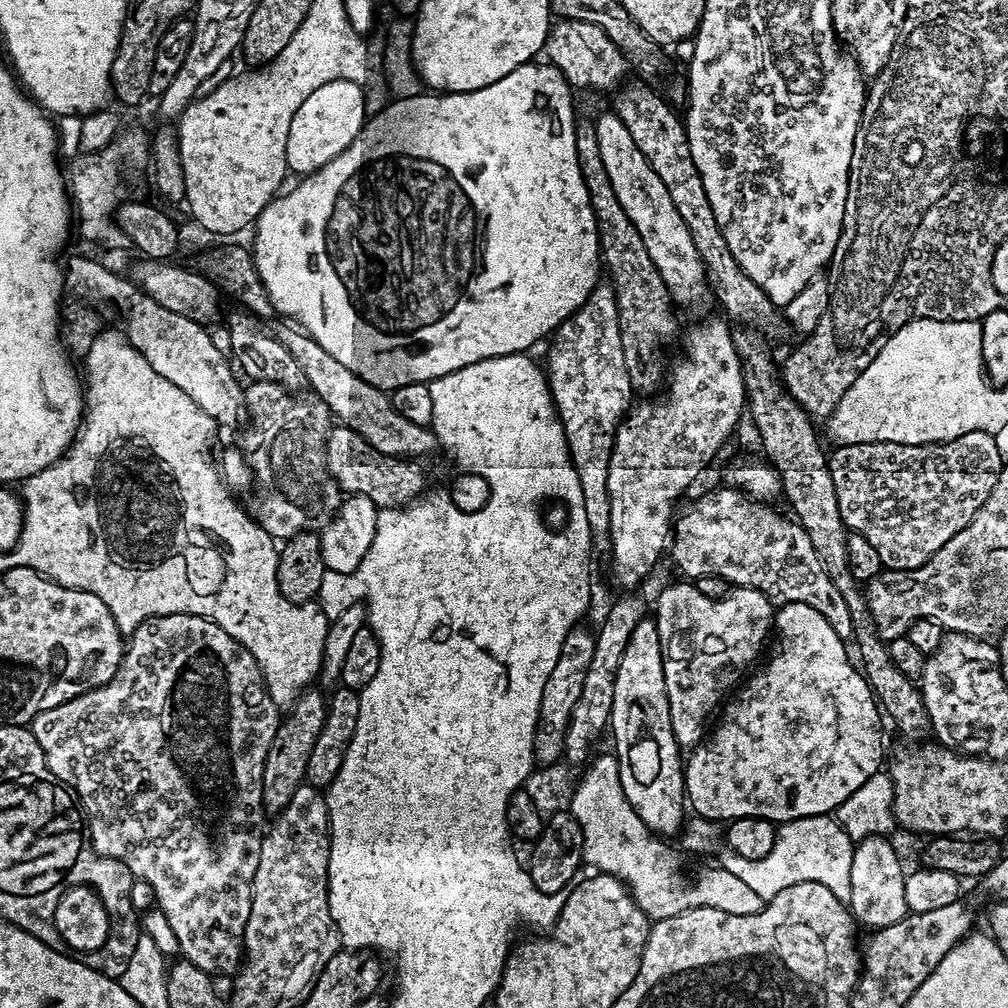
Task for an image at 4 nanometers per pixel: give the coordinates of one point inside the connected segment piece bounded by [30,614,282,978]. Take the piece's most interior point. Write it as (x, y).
(166, 759)

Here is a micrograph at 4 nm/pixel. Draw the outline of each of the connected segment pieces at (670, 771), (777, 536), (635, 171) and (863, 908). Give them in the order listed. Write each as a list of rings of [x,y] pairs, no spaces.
[[[645,618],[634,626],[634,634],[630,634],[630,642],[626,642],[626,654],[622,654],[622,662],[618,662],[611,732],[626,802],[630,802],[634,814],[638,814],[657,837],[675,837],[686,819],[685,761],[670,726],[670,702],[666,698],[666,678],[655,619]]]
[[[724,486],[721,492],[694,501],[684,513],[682,512],[675,517],[674,531],[670,536],[670,556],[672,552],[673,562],[680,567],[680,572],[684,575],[681,577],[692,582],[701,582],[700,580],[706,579],[707,576],[717,576],[720,580],[729,580],[729,585],[758,590],[776,606],[790,602],[806,602],[806,606],[814,606],[814,610],[818,610],[818,614],[822,614],[822,618],[826,618],[826,622],[834,626],[839,636],[851,637],[850,609],[846,606],[842,594],[838,594],[838,586],[830,582],[830,574],[826,574],[814,550],[814,542],[810,542],[810,534],[806,534],[806,530],[802,530],[802,526],[796,523],[795,519],[787,515],[779,516],[772,506],[753,500],[751,496],[731,486]]]
[[[605,110],[600,117],[595,117],[594,123],[598,134],[598,151],[602,154],[602,162],[606,162],[606,174],[610,174],[610,186],[614,186],[614,194],[618,194],[618,202],[622,202],[622,210],[626,210],[630,222],[634,222],[654,266],[658,266],[658,274],[662,274],[662,282],[666,282],[668,293],[672,295],[673,305],[681,309],[698,307],[710,296],[708,279],[704,277],[704,263],[700,261],[698,249],[694,246],[694,238],[690,238],[690,230],[686,230],[686,222],[682,222],[678,209],[675,208],[670,193],[666,190],[666,185],[662,183],[662,178],[658,178],[658,174],[654,174],[654,166],[646,162],[646,154],[638,150],[622,118],[618,118],[611,110]]]
[[[887,835],[871,836],[859,841],[854,847],[854,858],[850,862],[850,894],[846,901],[855,923],[865,924],[868,930],[875,930],[894,926],[894,922],[909,915],[905,875]]]

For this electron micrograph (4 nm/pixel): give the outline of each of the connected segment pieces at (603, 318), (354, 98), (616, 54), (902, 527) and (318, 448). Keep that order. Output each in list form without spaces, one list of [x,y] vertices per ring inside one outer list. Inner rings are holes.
[[[611,283],[597,284],[584,305],[556,327],[550,343],[546,363],[548,387],[560,423],[564,425],[572,465],[574,470],[578,470],[586,506],[586,522],[592,531],[592,539],[604,542],[608,539],[610,526],[608,467],[614,450],[614,438],[634,400],[626,358],[622,358],[620,319]]]
[[[349,80],[326,82],[298,106],[290,121],[290,134],[286,134],[286,162],[289,173],[317,172],[326,162],[338,158],[342,150],[358,138],[366,123],[366,92],[363,87]]]
[[[557,19],[548,30],[543,55],[547,63],[554,65],[576,90],[580,88],[597,88],[600,92],[606,91],[607,88],[615,90],[625,83],[629,75],[627,72],[630,60],[624,50],[607,37],[606,31],[592,22]]]
[[[971,432],[962,434],[962,438],[954,438],[941,444],[919,444],[918,446],[906,446],[898,442],[841,444],[833,447],[828,456],[830,478],[834,478],[834,494],[838,494],[838,510],[840,517],[844,519],[844,527],[849,532],[862,534],[862,538],[866,538],[866,542],[870,542],[870,546],[874,546],[874,550],[878,550],[880,563],[888,570],[917,568],[925,564],[938,550],[942,550],[942,546],[946,546],[946,542],[950,542],[950,538],[954,538],[954,534],[958,534],[958,530],[965,528],[974,519],[980,507],[986,502],[986,498],[990,498],[990,490],[994,490],[994,482],[998,482],[998,474],[1004,467],[1006,467],[1006,462],[998,454],[998,442],[991,432]]]
[[[253,380],[244,388],[244,407],[252,425],[241,434],[238,447],[244,453],[244,461],[248,463],[254,481],[252,501],[246,504],[252,519],[280,542],[300,532],[324,529],[338,512],[342,501],[342,489],[326,466],[326,442],[334,427],[332,411],[315,395],[287,392],[274,382],[261,380]]]

